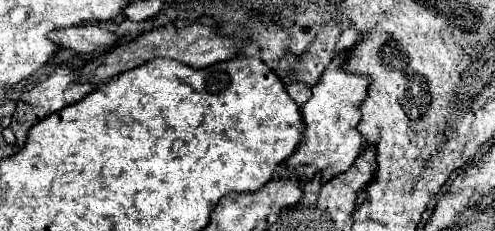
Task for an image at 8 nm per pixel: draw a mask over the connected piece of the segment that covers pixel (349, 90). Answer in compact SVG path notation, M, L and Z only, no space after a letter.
M344 51L332 59L332 63L324 69L322 79L312 87L312 97L308 103L302 105L302 117L306 121L306 135L300 143L298 151L286 161L288 169L300 169L304 165L314 167L316 175L322 183L330 181L338 173L344 173L354 159L360 155L362 149L362 135L356 131L356 125L360 121L358 105L366 97L368 79L362 75L346 73L342 67Z

